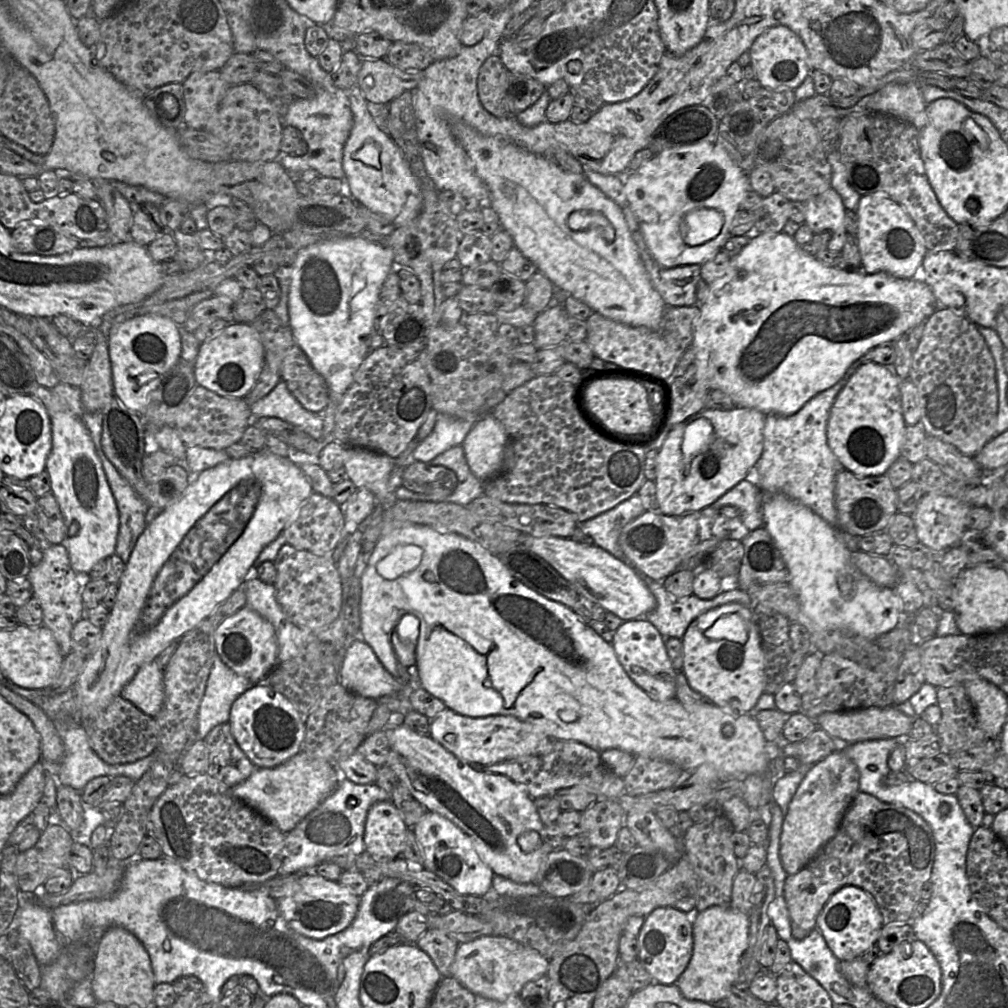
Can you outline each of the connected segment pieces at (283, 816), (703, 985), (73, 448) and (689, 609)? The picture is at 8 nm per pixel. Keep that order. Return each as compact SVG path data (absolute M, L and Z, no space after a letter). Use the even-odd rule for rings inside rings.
M301 751L279 766L255 768L248 779L233 786L231 791L237 799L260 813L286 834L318 807L323 799L336 788L341 777L339 770L332 764L322 759L309 757Z
M714 905L704 911L688 912L693 919L693 953L685 971L675 983L689 1000L706 1003L725 999L736 984L742 958L749 946L750 917L730 906Z
M38 385L29 396L43 404L51 421L52 449L46 461L45 471L49 473L51 492L64 517L65 539L62 544L68 551L74 571L79 575L88 575L99 560L116 553L120 526L117 503L84 423L48 388ZM73 520L79 522L80 529L75 536L69 536L68 529Z
M646 577L643 578L656 600L655 608L647 613L645 618L656 627L656 629L664 636L664 638L676 637L682 639L689 625L698 616L710 609L727 603L738 603L752 608L753 610L754 601L745 591L740 588L735 588L733 590L723 590L712 599L701 599L694 594L685 597L676 597L665 589L661 581L655 581Z

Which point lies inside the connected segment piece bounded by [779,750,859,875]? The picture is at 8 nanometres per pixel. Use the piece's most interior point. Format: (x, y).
(814, 815)

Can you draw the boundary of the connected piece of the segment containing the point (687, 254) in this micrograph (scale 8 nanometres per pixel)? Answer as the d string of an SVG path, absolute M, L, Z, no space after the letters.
M700 143L663 150L637 170L623 175L626 205L635 213L646 246L654 260L664 268L703 264L720 251L729 237L735 213L749 190L748 175L718 143Z

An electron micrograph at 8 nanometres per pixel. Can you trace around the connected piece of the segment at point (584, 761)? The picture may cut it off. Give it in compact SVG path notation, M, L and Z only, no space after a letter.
M552 739L552 750L547 754L524 756L480 767L483 771L507 776L526 789L533 799L552 796L560 789L571 787L579 787L607 799L617 799L624 793L624 779L603 765L600 752L573 740Z

